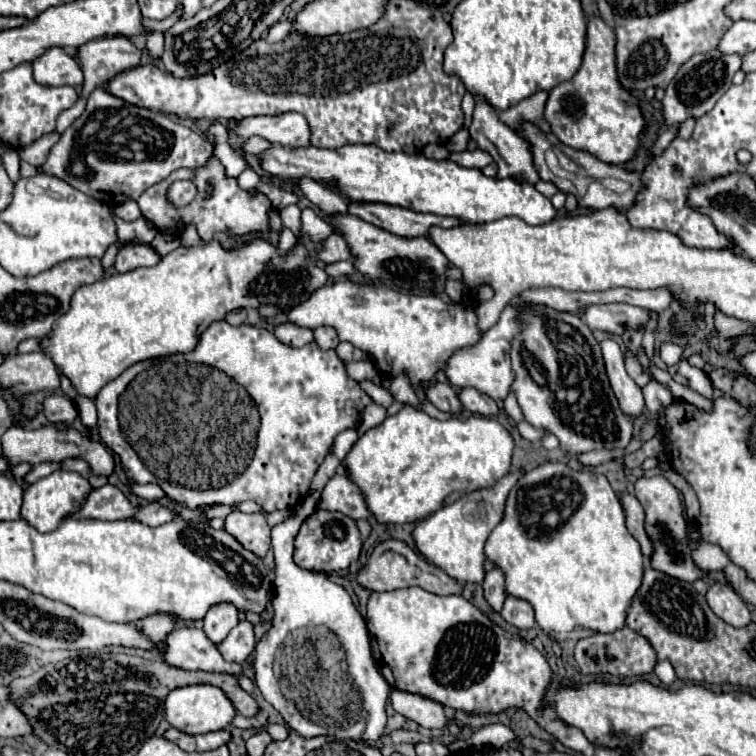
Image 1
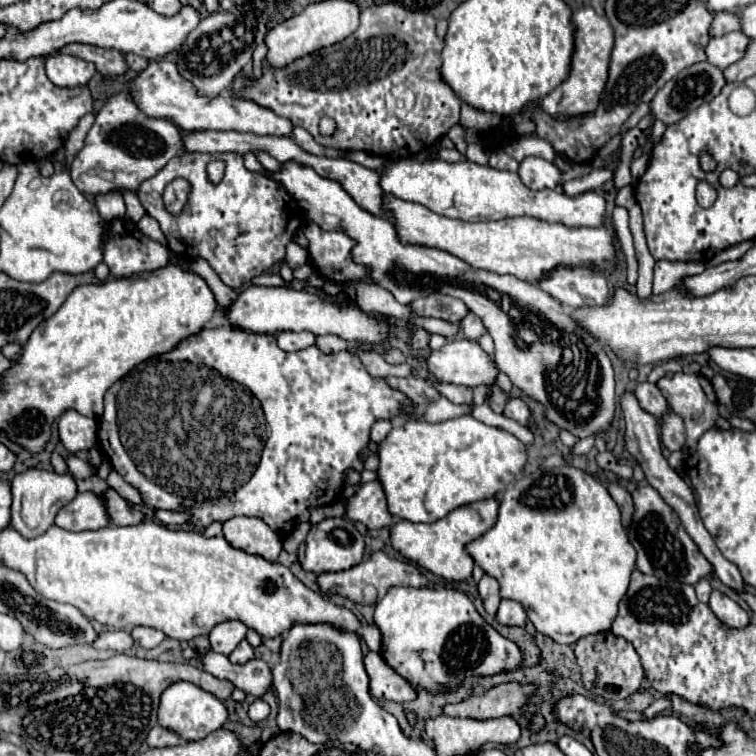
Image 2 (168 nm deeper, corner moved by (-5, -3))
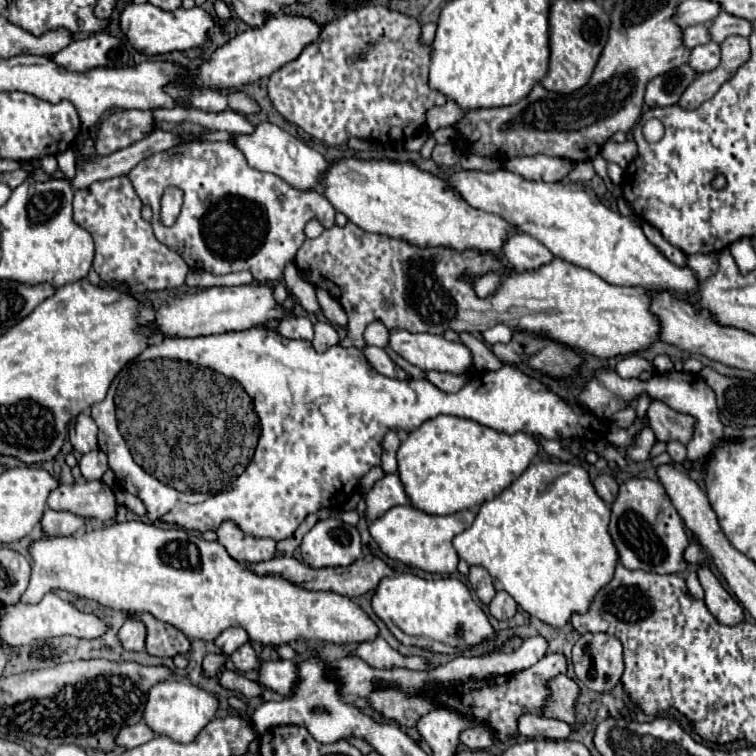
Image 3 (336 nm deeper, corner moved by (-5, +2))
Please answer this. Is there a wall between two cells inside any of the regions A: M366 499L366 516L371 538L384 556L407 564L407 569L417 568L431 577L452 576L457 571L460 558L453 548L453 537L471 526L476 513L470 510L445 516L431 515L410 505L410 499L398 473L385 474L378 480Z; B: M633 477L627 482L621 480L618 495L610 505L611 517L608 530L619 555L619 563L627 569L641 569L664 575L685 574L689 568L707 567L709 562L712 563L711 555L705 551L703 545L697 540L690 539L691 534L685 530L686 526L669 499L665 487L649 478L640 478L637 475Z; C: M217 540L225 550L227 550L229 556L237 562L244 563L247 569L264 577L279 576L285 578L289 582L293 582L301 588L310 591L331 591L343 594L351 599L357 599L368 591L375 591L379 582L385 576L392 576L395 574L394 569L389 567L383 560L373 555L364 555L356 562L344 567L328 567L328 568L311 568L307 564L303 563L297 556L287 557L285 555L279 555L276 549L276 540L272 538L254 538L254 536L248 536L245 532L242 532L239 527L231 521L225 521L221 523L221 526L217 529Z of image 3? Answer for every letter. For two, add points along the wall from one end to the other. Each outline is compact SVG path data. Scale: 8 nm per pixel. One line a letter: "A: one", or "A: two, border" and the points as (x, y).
A: two, border (409, 505), (398, 504), (389, 507), (381, 515), (368, 521)
B: two, border (690, 539), (682, 551), (682, 558), (689, 567)
C: two, border (277, 554), (257, 563), (244, 563)

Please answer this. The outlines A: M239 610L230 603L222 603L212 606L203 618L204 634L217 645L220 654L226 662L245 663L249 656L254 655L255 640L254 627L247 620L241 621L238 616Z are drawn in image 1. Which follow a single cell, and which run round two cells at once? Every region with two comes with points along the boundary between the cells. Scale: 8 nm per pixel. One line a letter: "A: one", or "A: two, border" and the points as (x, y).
A: two, border (241, 621), (227, 634), (217, 645)

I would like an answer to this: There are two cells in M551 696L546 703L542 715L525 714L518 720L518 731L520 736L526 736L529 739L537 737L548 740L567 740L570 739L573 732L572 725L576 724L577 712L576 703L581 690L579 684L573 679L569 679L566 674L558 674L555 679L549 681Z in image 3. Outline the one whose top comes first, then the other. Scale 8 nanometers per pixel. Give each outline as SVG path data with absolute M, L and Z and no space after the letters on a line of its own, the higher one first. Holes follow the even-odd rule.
M558 674L555 679L549 681L548 686L551 696L542 710L542 715L567 722L569 725L576 724L576 703L581 692L579 684L569 679L566 674Z
M525 714L519 717L518 731L520 736L529 739L542 737L548 740L567 740L571 737L573 727L567 722L545 715Z

